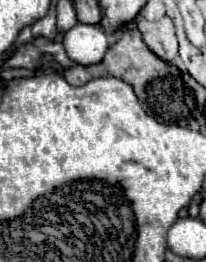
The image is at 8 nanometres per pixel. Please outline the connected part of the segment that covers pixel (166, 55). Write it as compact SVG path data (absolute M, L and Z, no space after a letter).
M168 16L156 22L140 18L136 26L142 32L144 42L150 46L150 50L154 50L154 54L158 54L162 60L172 62L172 58L178 54L178 42L176 42L172 20Z

